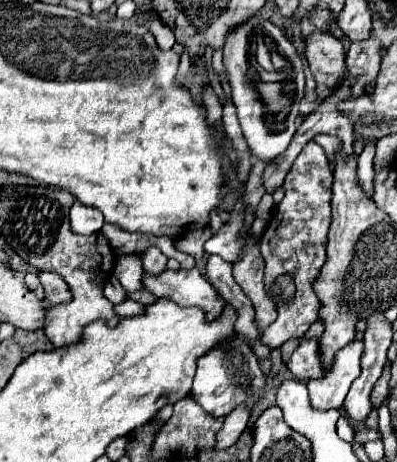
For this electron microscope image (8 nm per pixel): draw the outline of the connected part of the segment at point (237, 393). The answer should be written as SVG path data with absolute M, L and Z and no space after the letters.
M237 337L229 339L227 345L219 345L217 349L213 349L213 353L207 353L197 361L197 373L193 379L191 397L195 397L207 413L219 417L233 411L239 403L249 403L251 411L255 401L261 399L263 387L265 387L265 375L259 369L255 353L247 347L247 341L243 337Z

